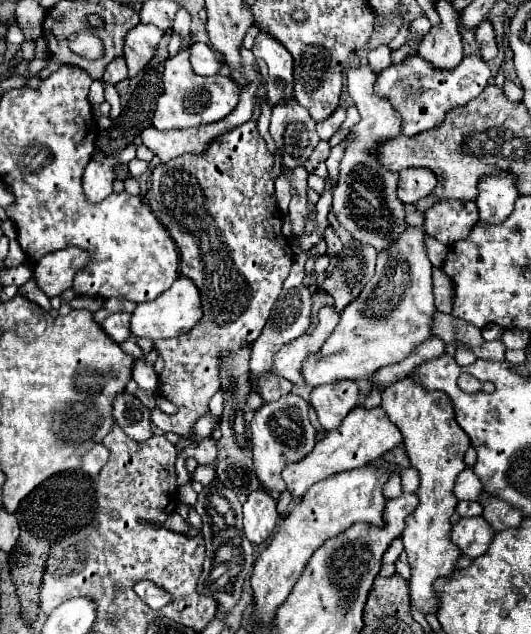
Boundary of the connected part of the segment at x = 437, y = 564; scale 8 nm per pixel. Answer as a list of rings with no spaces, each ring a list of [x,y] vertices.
[[[411,377],[399,379],[381,397],[381,409],[389,419],[401,429],[405,439],[405,449],[411,459],[411,465],[419,471],[419,505],[405,519],[405,529],[401,541],[409,557],[411,567],[411,603],[421,611],[437,611],[437,595],[433,591],[433,581],[439,577],[449,577],[455,571],[455,561],[461,557],[457,547],[451,543],[451,515],[455,513],[457,497],[453,495],[453,485],[457,475],[467,467],[463,461],[465,451],[469,449],[469,437],[457,427],[453,405],[441,391],[425,391],[419,383],[413,383]]]

